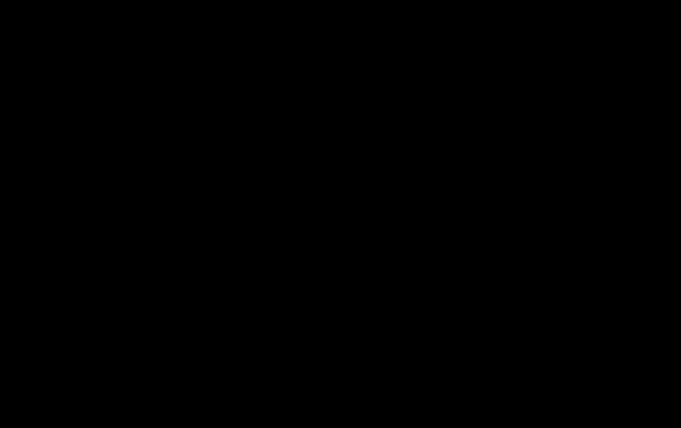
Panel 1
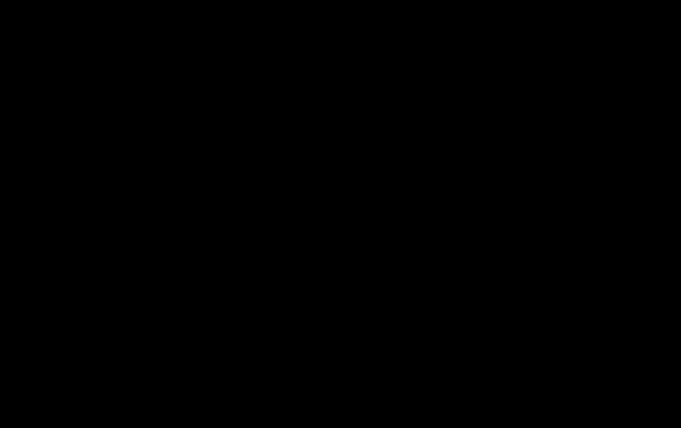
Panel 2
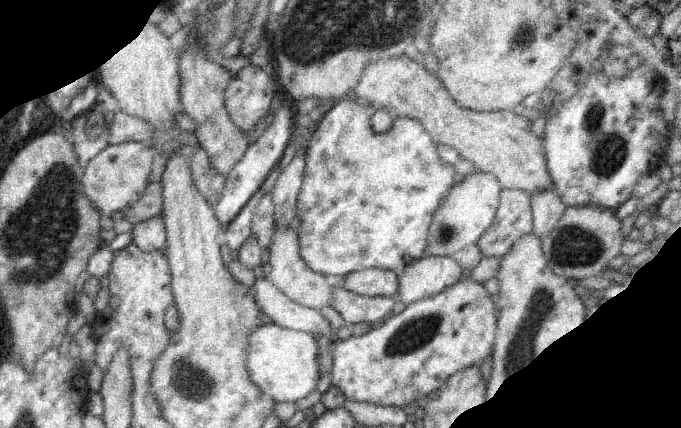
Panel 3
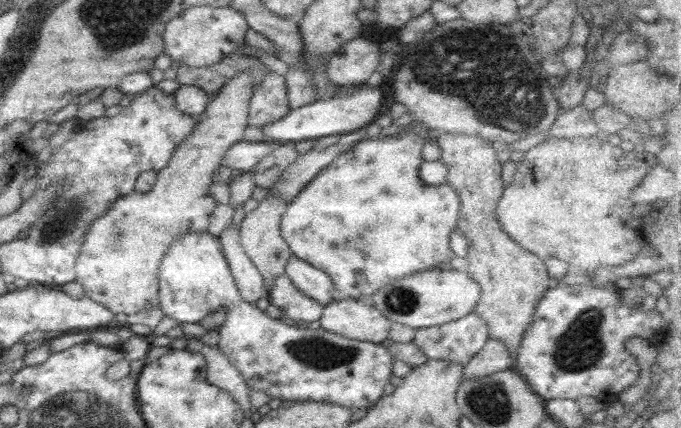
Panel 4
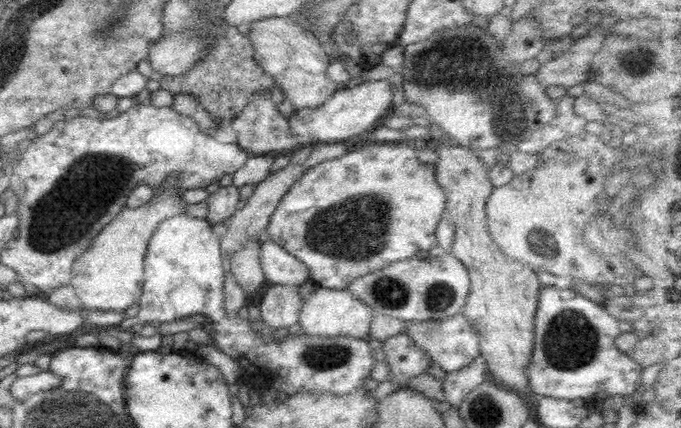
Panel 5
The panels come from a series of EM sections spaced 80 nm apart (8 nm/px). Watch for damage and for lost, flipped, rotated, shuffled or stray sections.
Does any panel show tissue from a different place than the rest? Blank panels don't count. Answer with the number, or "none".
none

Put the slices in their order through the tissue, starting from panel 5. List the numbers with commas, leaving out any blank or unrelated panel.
5, 4, 3

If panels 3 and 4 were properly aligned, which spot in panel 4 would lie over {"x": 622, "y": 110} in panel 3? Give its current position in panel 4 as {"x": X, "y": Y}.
{"x": 617, "y": 330}

